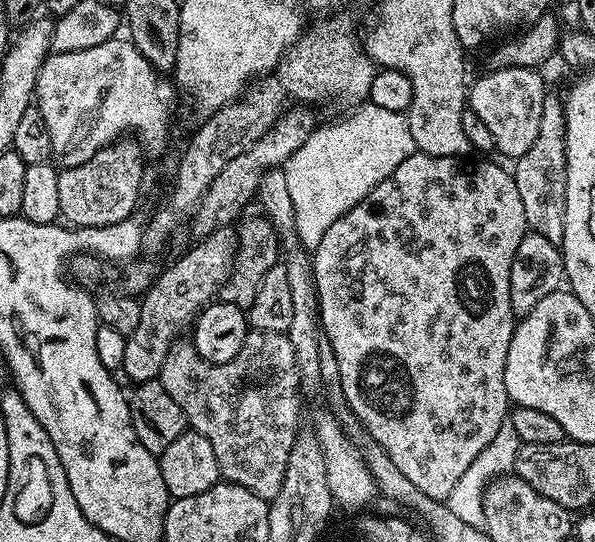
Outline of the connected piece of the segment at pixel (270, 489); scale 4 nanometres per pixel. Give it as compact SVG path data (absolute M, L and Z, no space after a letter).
M248 331L245 346L237 350L237 358L224 364L210 364L197 354L190 339L176 339L157 377L169 398L181 406L190 431L209 438L213 454L217 454L219 475L226 483L245 486L262 500L272 501L281 490L291 447L299 432L299 387L301 381L295 366L295 355L289 338L282 332Z

